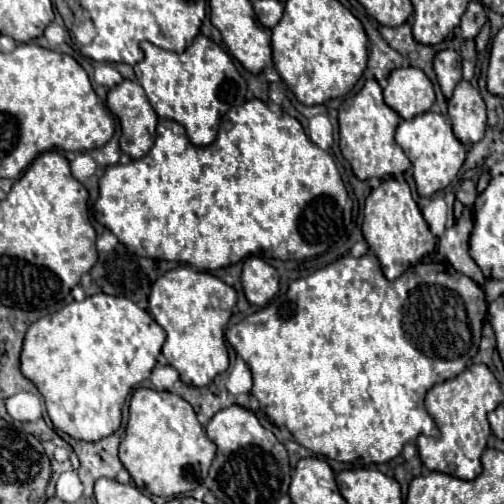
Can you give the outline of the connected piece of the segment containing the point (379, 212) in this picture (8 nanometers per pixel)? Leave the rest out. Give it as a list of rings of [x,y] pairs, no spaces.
[[[396,177],[382,181],[382,185],[366,197],[362,233],[370,249],[380,259],[382,271],[390,281],[398,279],[408,267],[432,255],[438,243],[438,239],[430,233],[418,204],[412,199],[408,183],[403,178]]]

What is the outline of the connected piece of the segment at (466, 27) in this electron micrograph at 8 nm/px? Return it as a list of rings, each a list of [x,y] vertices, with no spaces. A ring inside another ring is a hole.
[[[470,1],[466,13],[462,15],[462,23],[460,23],[462,37],[464,37],[464,39],[474,39],[484,23],[486,23],[486,11],[484,11],[482,3]]]

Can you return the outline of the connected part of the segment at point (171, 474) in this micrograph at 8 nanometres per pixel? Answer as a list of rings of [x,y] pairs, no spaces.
[[[136,389],[130,399],[126,437],[120,443],[120,461],[136,487],[150,495],[172,497],[204,483],[216,457],[216,445],[206,437],[188,401],[156,389]]]

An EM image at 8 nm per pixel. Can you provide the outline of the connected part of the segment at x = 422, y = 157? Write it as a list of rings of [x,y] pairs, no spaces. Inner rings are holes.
[[[432,111],[422,113],[420,117],[414,117],[410,121],[400,121],[396,129],[396,143],[404,149],[404,153],[412,161],[416,189],[420,197],[430,197],[432,193],[448,187],[450,181],[458,175],[466,159],[466,149],[454,137],[450,119],[440,113],[432,113]]]

